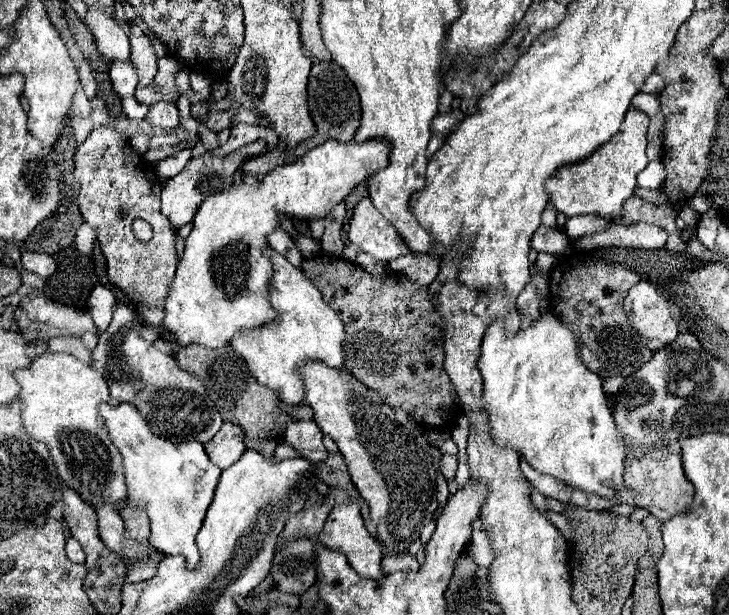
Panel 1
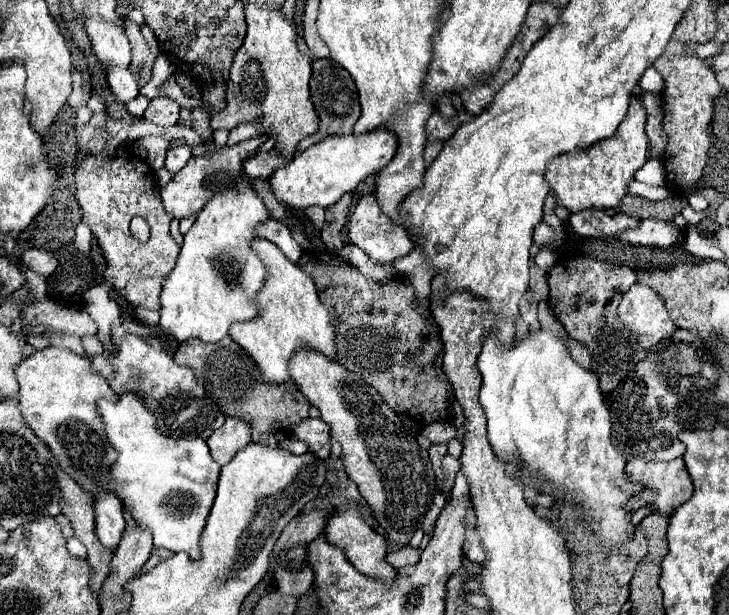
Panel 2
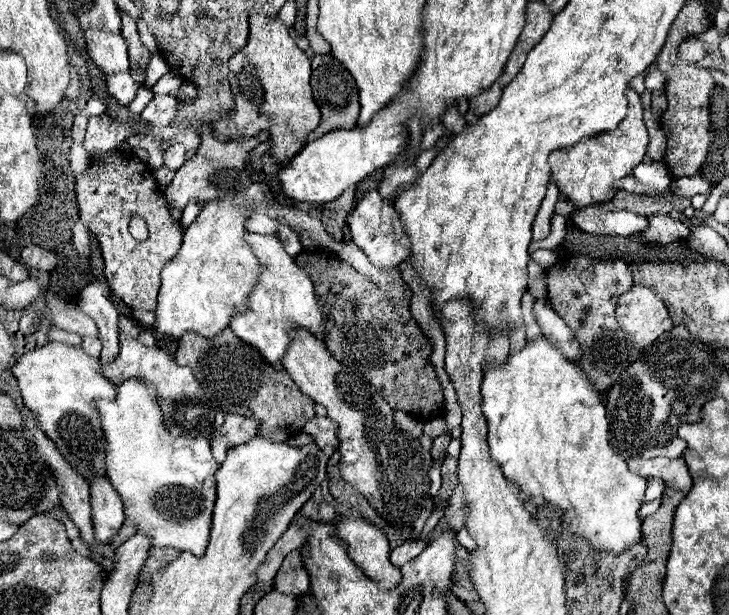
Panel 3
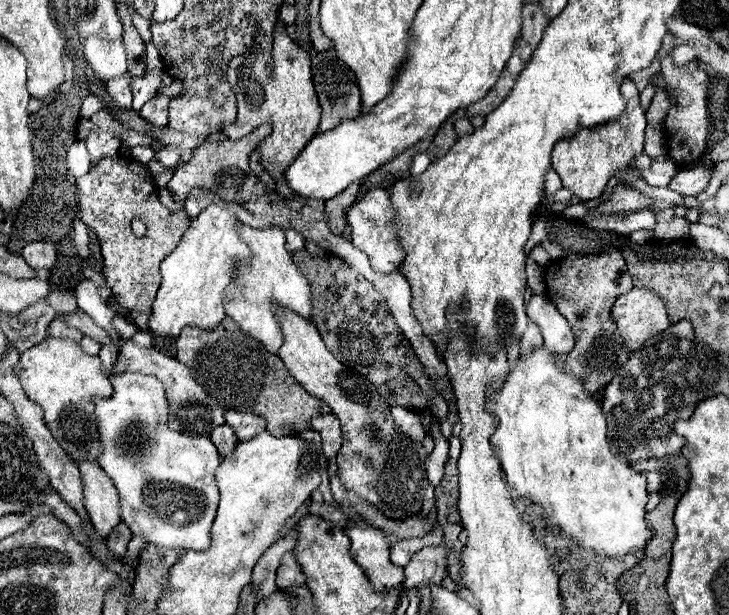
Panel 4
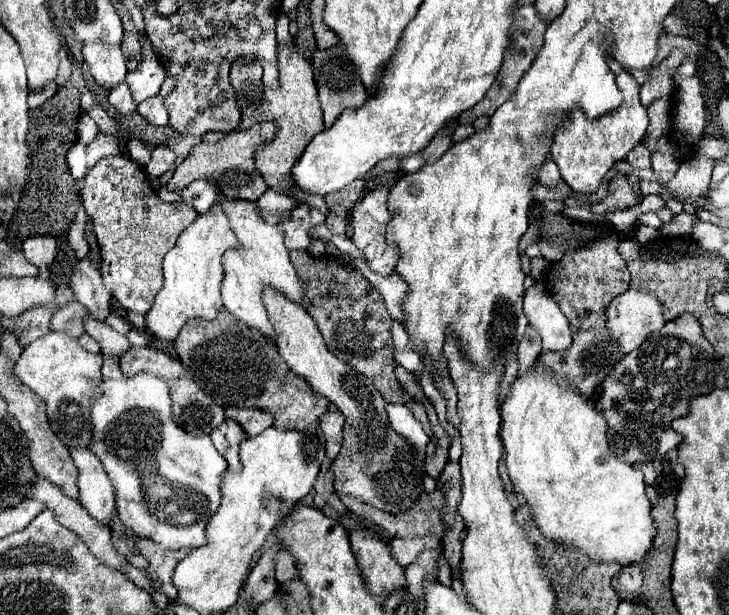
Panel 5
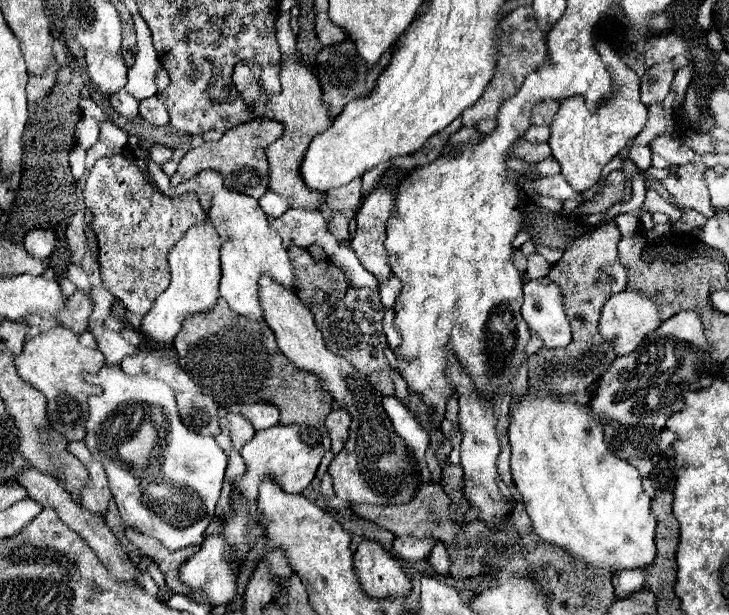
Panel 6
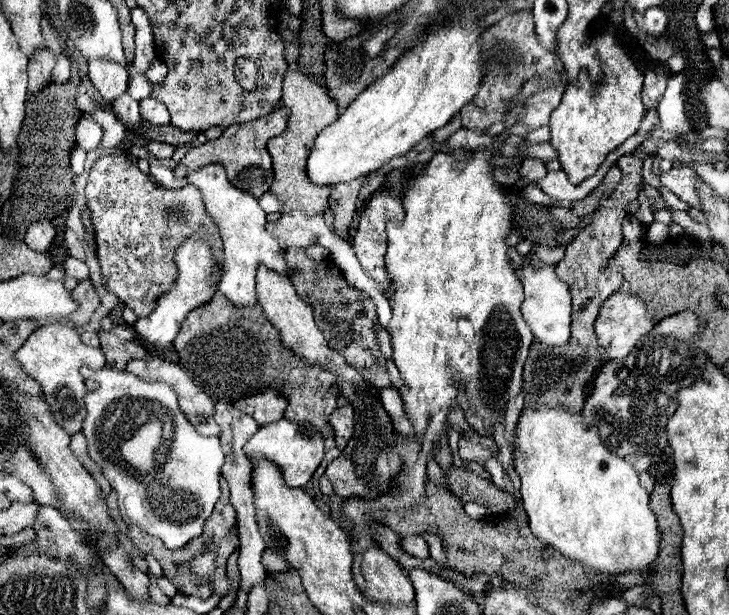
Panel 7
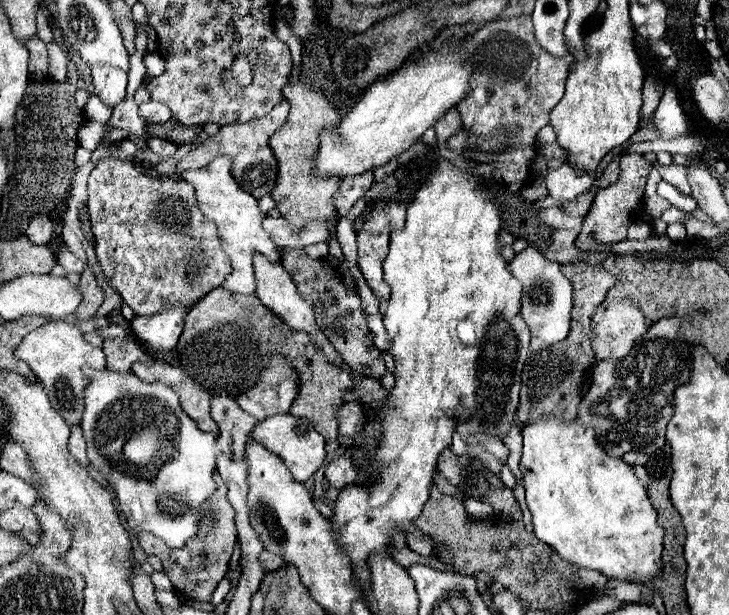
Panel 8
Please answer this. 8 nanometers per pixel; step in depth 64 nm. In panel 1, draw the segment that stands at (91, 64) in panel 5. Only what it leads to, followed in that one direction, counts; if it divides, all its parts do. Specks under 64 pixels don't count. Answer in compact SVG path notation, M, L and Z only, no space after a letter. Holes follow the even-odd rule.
M88 10L86 26L94 36L98 52L108 62L128 62L130 42L124 26L114 16L104 16L96 10Z

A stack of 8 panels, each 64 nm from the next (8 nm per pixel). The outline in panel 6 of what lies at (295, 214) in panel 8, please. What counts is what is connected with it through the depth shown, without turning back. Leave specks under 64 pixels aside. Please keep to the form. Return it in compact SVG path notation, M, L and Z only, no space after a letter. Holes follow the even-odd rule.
M284 58L282 72L280 72L282 92L278 96L266 98L264 90L260 88L260 68L258 66L236 66L234 68L234 84L240 90L242 98L254 110L256 118L270 118L280 120L284 124L284 134L266 148L266 158L270 164L270 190L284 196L290 202L290 208L304 208L304 210L320 210L326 202L326 192L312 190L304 184L300 166L304 154L316 134L332 124L332 116L328 116L328 106L322 102L322 88L316 76L296 60ZM260 98L260 100L258 100Z

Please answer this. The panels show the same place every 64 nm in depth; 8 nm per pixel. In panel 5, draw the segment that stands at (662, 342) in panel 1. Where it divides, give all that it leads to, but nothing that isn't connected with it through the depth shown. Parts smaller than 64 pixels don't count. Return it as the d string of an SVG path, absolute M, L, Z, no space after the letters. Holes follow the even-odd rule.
M626 290L606 308L606 330L618 340L624 354L638 348L646 336L666 324L656 296L640 290Z

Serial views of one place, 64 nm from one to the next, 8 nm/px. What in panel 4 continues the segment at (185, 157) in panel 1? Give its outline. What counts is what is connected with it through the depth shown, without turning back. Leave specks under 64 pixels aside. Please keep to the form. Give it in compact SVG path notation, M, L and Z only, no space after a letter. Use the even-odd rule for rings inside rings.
M162 148L162 150L156 150L156 160L162 162L164 166L176 166L178 160L180 160L180 154L176 150L168 150L168 148Z

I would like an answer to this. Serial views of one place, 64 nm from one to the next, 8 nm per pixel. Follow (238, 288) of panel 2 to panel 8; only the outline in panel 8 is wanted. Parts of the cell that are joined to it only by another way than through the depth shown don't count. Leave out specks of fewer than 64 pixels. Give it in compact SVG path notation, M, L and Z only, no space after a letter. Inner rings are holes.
M172 306L154 316L136 316L132 330L136 338L152 350L174 350L182 334L182 324L188 308Z

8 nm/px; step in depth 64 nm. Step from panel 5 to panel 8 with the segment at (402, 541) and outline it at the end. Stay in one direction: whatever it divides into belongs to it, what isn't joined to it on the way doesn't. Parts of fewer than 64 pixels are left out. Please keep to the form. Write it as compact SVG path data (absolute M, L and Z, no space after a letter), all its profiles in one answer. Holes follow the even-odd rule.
M408 536L406 542L408 542L408 546L410 546L414 552L418 552L420 556L430 556L430 554L432 554L432 538L430 538L430 536L420 536L420 538Z

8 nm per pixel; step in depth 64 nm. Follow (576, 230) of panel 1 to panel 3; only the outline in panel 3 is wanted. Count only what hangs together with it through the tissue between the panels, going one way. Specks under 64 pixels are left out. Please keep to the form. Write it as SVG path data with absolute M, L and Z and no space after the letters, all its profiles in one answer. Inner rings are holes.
M588 206L572 216L574 224L590 234L620 234L632 236L642 232L648 226L648 216L640 216L634 212L602 212L598 206Z

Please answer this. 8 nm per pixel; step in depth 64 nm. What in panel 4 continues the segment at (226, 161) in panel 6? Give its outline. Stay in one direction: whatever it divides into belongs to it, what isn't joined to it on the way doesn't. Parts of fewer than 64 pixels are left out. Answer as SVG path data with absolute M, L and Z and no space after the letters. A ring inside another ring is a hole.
M262 124L262 126L254 128L248 136L244 136L240 140L228 140L226 138L226 140L220 140L220 142L204 142L204 144L200 144L192 152L192 158L174 172L174 176L172 176L172 180L168 182L166 188L172 192L172 196L176 200L184 200L194 186L210 188L210 190L218 192L220 198L226 200L226 202L240 202L242 204L242 202L246 202L250 198L260 196L264 192L264 184L250 170L250 154L266 136L270 136L270 132L272 132L272 126Z

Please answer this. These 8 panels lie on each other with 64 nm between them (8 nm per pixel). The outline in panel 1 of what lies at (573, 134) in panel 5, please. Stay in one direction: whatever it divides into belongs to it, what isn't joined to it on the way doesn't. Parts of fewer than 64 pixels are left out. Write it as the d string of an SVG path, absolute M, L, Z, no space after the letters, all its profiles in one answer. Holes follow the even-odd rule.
M630 108L626 112L626 120L622 122L618 134L608 142L602 144L590 158L566 164L558 168L548 180L546 190L550 194L552 206L570 216L580 214L598 214L604 218L616 218L622 216L622 204L630 196L634 196L636 186L636 174L642 172L648 164L646 158L646 128L648 128L648 116L642 110Z

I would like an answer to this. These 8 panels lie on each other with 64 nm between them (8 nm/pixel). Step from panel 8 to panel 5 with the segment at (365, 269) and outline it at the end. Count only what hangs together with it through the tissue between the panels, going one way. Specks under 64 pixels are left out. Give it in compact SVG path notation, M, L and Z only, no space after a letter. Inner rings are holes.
M378 188L362 198L354 206L354 244L364 256L370 270L380 276L390 276L398 262L398 252L386 244L386 227L390 222L390 210L386 206L388 190Z

